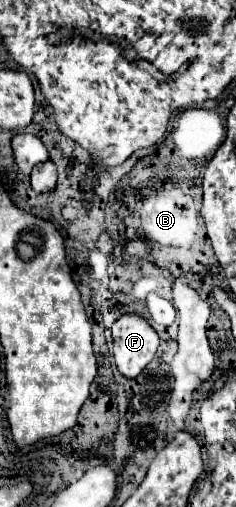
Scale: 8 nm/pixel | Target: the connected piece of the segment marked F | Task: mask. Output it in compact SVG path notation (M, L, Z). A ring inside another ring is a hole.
M134 313L122 315L112 325L114 361L126 379L136 379L154 359L158 349L158 333L150 323Z

